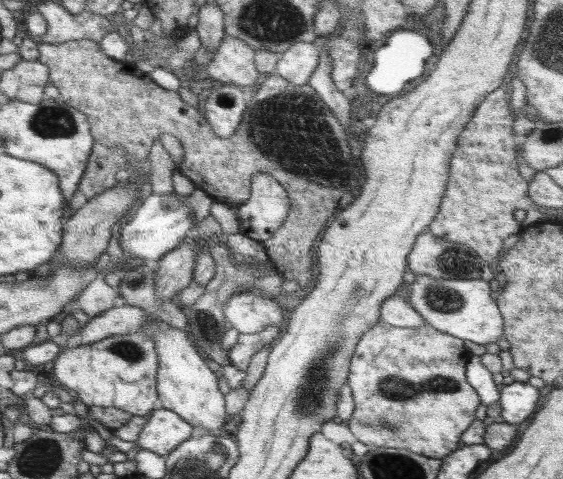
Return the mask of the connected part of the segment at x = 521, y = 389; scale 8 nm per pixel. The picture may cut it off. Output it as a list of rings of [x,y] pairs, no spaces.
[[[514,382],[500,387],[501,419],[504,423],[519,425],[535,414],[540,391],[528,382]]]

